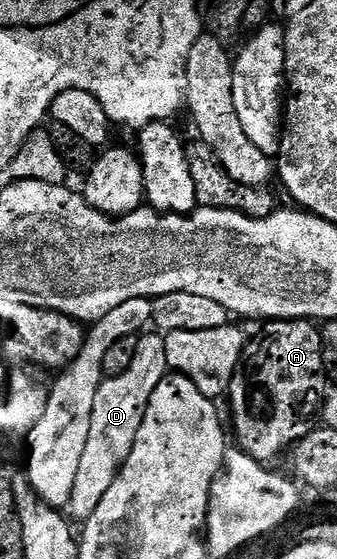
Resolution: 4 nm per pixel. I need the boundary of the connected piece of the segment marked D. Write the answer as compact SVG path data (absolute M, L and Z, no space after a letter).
M147 335L138 337L137 354L133 354L133 362L129 362L129 370L114 377L110 381L111 388L110 384L99 388L97 398L93 398L89 442L85 442L85 454L81 458L81 466L77 466L77 482L73 486L69 505L69 516L72 521L86 522L93 514L93 510L101 506L101 498L105 498L109 486L113 486L117 474L133 450L137 430L141 430L141 422L147 413L149 398L153 398L153 390L157 390L164 376L168 375L163 336Z

